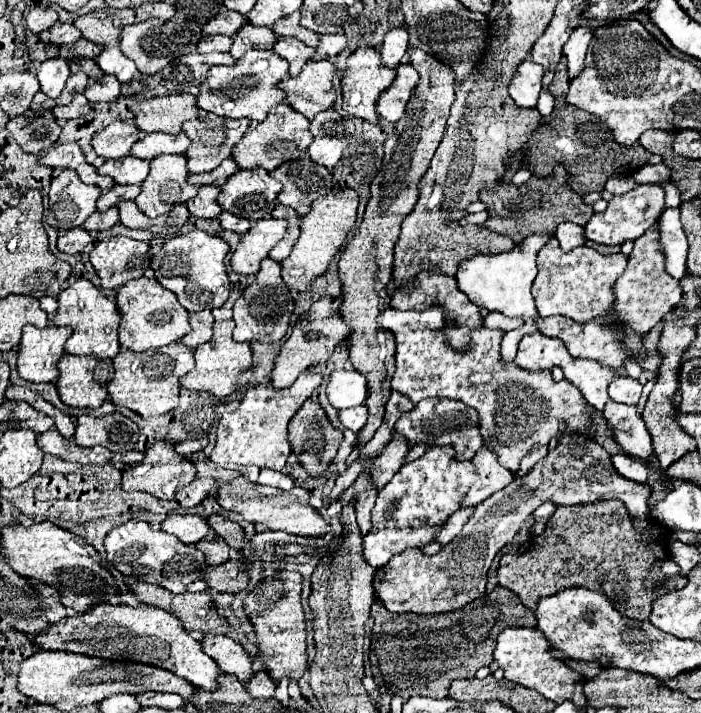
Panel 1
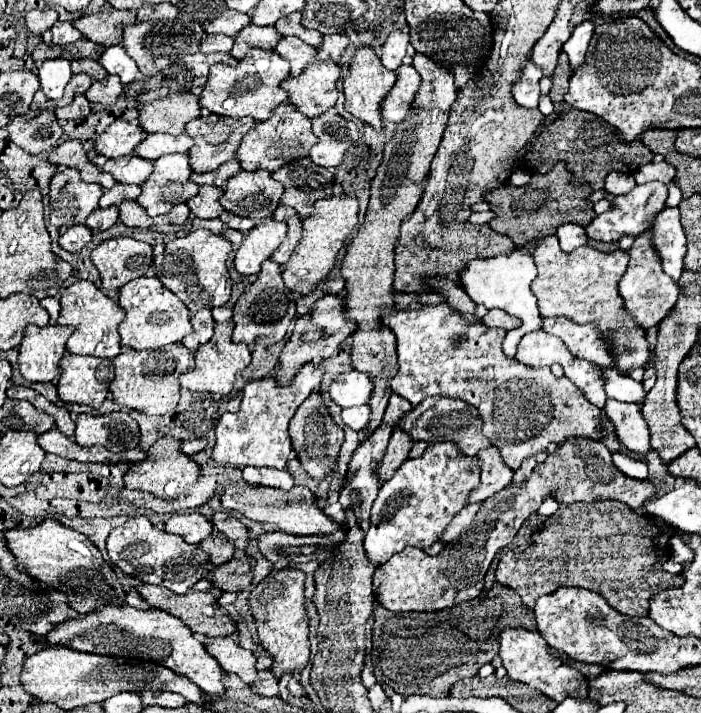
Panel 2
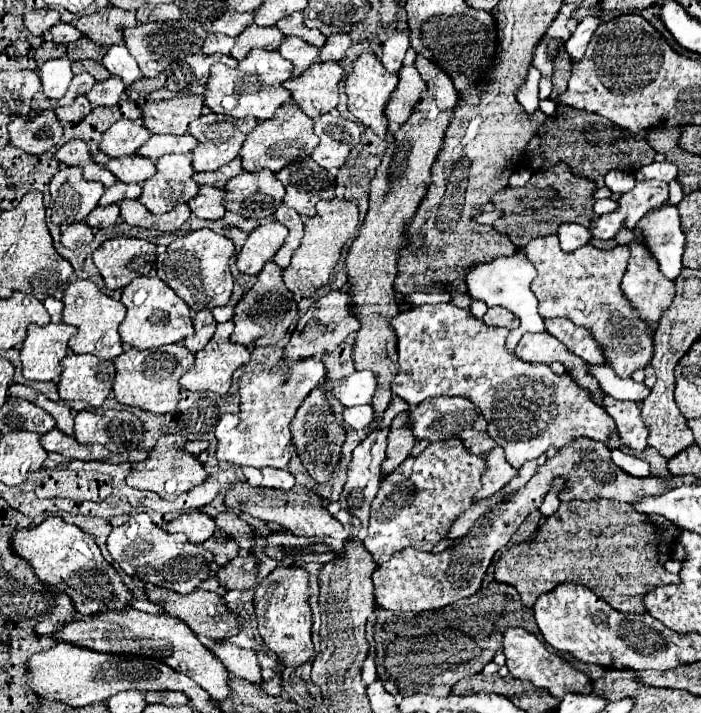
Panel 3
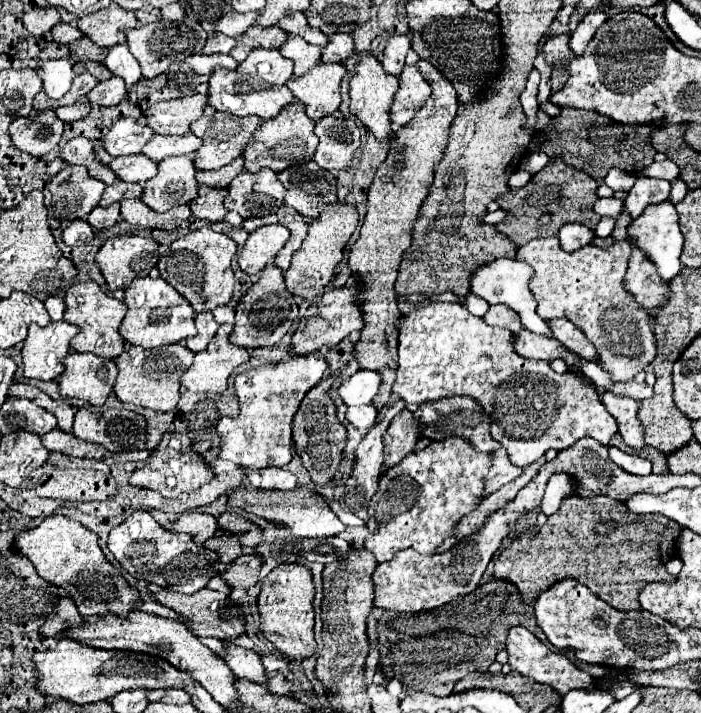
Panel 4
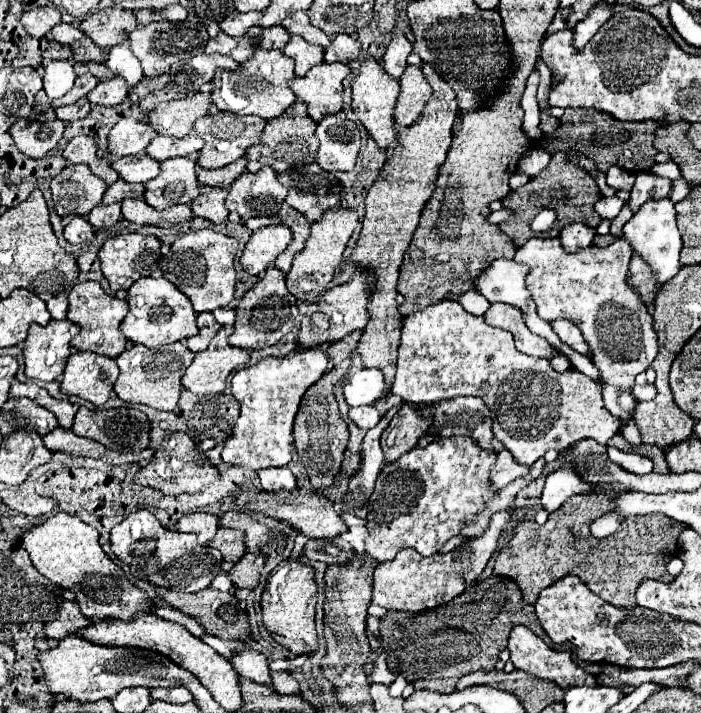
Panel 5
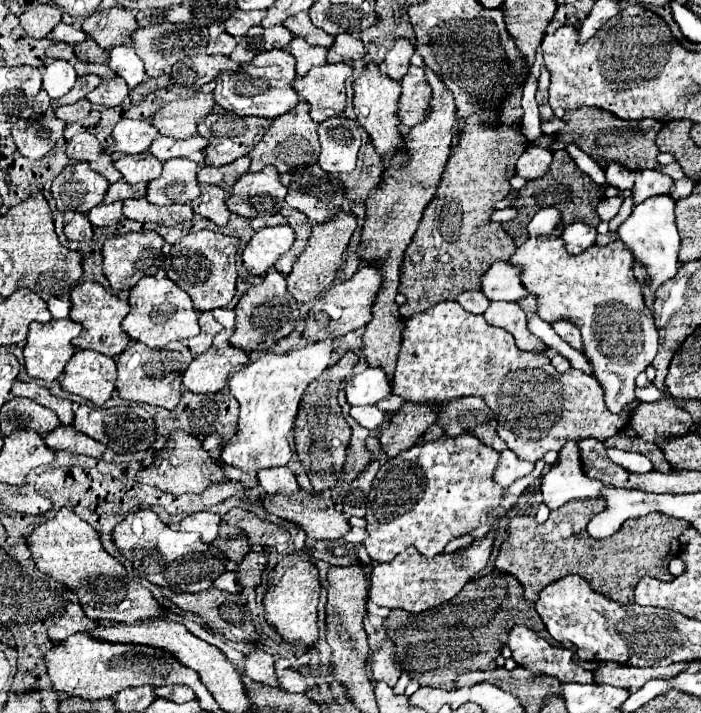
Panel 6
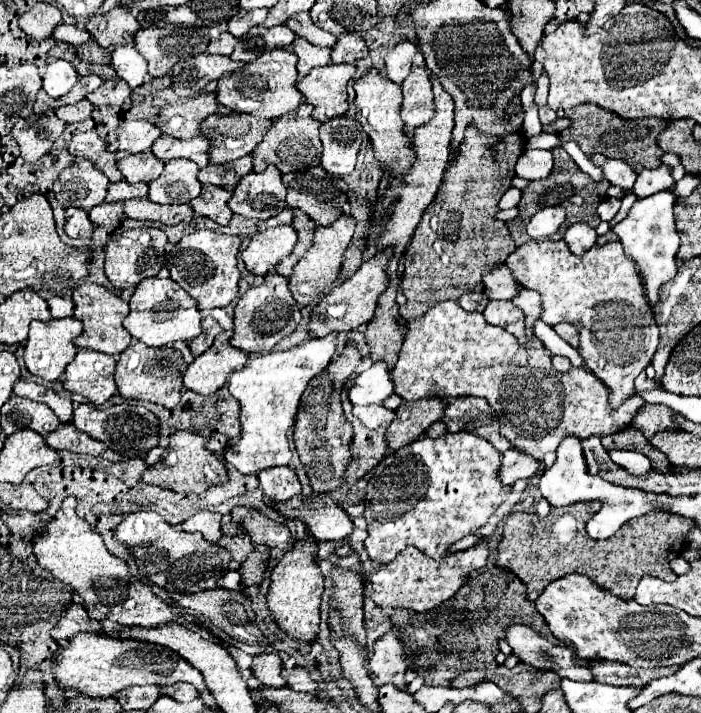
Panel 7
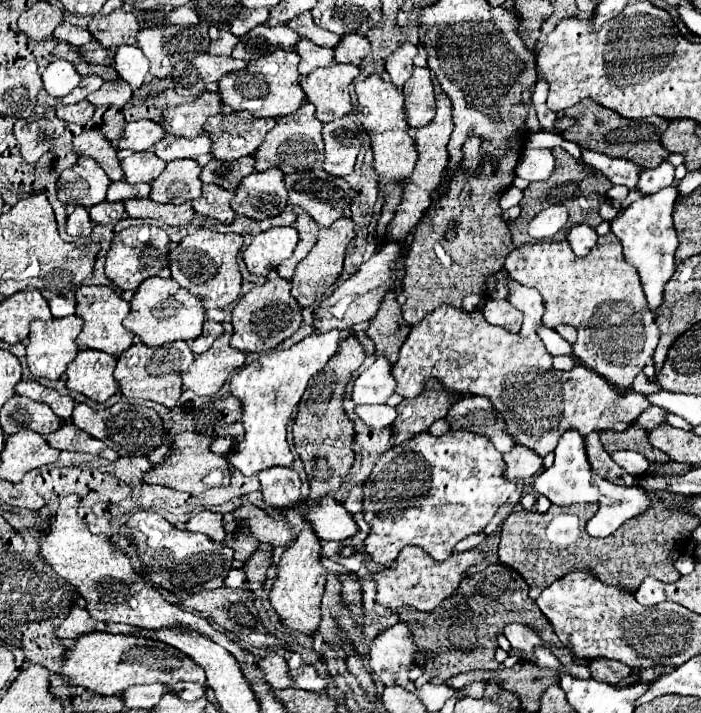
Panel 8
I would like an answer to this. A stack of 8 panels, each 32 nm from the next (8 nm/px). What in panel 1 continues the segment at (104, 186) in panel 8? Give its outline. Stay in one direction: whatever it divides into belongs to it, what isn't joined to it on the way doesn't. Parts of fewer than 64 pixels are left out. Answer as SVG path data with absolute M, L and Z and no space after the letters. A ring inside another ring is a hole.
M62 170L50 184L50 210L46 222L56 230L70 230L82 226L96 210L100 188L78 180L76 172Z

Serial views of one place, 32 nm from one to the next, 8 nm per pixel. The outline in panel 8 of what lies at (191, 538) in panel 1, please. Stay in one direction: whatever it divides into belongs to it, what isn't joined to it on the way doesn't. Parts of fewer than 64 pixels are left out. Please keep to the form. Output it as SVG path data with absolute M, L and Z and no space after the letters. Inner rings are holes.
M210 510L198 512L194 518L190 518L186 522L184 528L190 530L190 532L202 532L212 542L222 542L224 536L226 536L226 532L222 528L222 514L216 514L216 512L210 512Z

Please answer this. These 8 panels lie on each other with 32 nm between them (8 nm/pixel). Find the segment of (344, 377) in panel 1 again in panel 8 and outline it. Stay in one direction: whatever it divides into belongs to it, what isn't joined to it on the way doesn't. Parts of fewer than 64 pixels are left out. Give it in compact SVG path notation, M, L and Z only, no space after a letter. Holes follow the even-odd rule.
M378 358L368 370L364 370L356 380L350 398L354 404L384 404L396 390L396 380L392 376L392 366L388 360Z

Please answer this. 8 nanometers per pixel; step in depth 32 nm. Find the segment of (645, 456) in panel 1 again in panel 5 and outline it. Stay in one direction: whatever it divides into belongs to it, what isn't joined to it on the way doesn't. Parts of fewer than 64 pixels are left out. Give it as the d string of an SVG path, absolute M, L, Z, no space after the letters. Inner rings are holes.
M532 238L516 250L514 260L530 266L530 274L528 274L526 284L532 292L532 298L534 298L536 306L538 306L538 316L544 318L546 322L566 318L566 320L574 322L586 334L586 340L592 348L592 360L602 372L604 406L608 408L608 412L612 416L616 416L622 422L620 434L628 440L628 444L638 446L638 444L642 444L640 430L634 422L634 410L636 410L638 402L626 390L634 384L636 374L644 372L652 364L652 360L656 358L658 340L656 340L656 332L654 332L654 326L652 326L652 314L648 312L648 308L644 308L644 304L640 304L636 292L632 294L632 290L628 288L628 282L626 282L630 256L632 256L632 248L622 238L616 240L614 244L606 246L606 248L588 246L588 248L582 248L580 252L576 252L576 254L564 252L558 238Z

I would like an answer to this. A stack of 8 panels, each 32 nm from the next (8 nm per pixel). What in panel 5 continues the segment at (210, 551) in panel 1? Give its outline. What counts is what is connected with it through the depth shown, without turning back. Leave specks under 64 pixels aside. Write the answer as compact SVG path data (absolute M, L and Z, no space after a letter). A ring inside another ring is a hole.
M220 526L218 528L218 534L208 542L210 548L216 548L222 552L224 556L224 562L238 562L238 558L242 558L246 546L244 546L244 540L242 540L242 532L240 530L232 530L232 528L224 528Z

